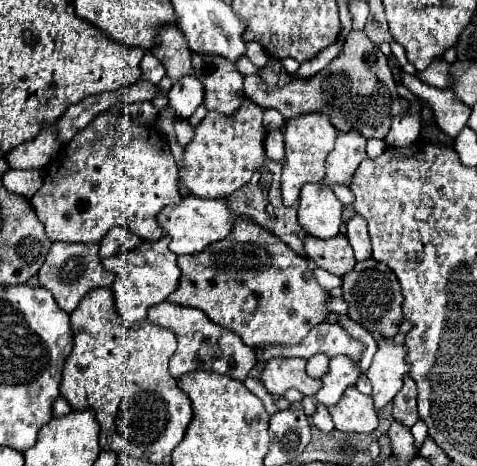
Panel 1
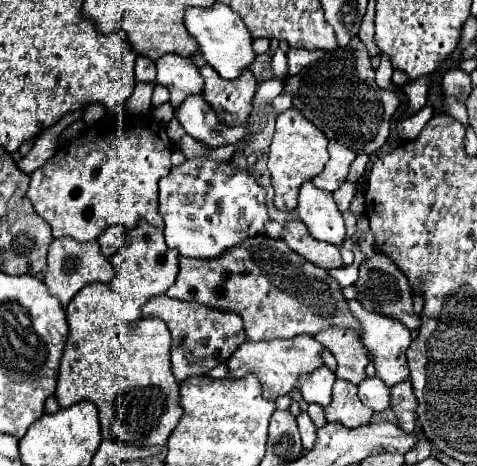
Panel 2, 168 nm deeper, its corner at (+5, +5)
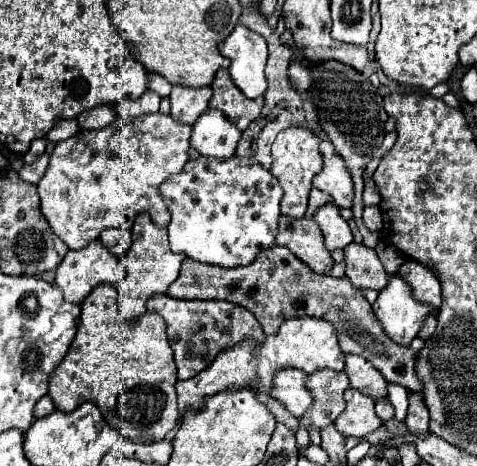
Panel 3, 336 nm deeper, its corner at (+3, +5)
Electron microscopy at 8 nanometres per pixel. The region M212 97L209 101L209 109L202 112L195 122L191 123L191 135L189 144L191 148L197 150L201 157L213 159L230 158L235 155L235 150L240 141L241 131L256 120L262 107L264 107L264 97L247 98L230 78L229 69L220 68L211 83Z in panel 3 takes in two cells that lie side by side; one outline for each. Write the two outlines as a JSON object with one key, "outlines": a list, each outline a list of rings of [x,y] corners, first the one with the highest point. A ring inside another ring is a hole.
{"outlines":[[[[229,69],[217,70],[211,87],[213,94],[210,97],[209,109],[223,112],[238,131],[244,131],[262,113],[264,97],[247,98],[232,82]]],[[[207,109],[190,125],[190,147],[197,150],[201,157],[224,159],[235,155],[241,131],[223,112]]]]}

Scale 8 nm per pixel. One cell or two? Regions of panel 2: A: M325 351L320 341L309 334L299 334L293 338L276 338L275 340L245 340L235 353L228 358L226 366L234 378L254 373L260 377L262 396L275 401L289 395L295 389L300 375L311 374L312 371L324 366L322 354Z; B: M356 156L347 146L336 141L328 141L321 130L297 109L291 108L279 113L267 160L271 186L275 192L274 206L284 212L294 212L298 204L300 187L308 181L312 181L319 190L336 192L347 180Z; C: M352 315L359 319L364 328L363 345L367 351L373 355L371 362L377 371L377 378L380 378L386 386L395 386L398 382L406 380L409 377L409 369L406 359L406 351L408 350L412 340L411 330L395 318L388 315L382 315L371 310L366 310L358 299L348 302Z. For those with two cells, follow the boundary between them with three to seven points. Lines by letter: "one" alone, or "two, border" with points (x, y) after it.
A: one
B: two, border (329, 141), (326, 147), (328, 153), (327, 162), (310, 180)
C: one

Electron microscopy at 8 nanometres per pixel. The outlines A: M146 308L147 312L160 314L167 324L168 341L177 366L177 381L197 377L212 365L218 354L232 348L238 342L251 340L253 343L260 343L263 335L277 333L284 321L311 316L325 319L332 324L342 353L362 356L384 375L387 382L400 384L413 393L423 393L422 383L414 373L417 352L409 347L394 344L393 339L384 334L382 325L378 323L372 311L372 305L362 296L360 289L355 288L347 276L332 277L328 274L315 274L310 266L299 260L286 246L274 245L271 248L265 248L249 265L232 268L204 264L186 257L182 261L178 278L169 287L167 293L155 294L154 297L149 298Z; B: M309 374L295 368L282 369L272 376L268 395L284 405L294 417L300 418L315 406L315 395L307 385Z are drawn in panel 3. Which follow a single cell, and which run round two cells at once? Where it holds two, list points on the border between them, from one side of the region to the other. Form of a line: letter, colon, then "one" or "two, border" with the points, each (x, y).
A: two, border (166, 293), (179, 299), (234, 301), (243, 305), (253, 315), (264, 334)
B: one

